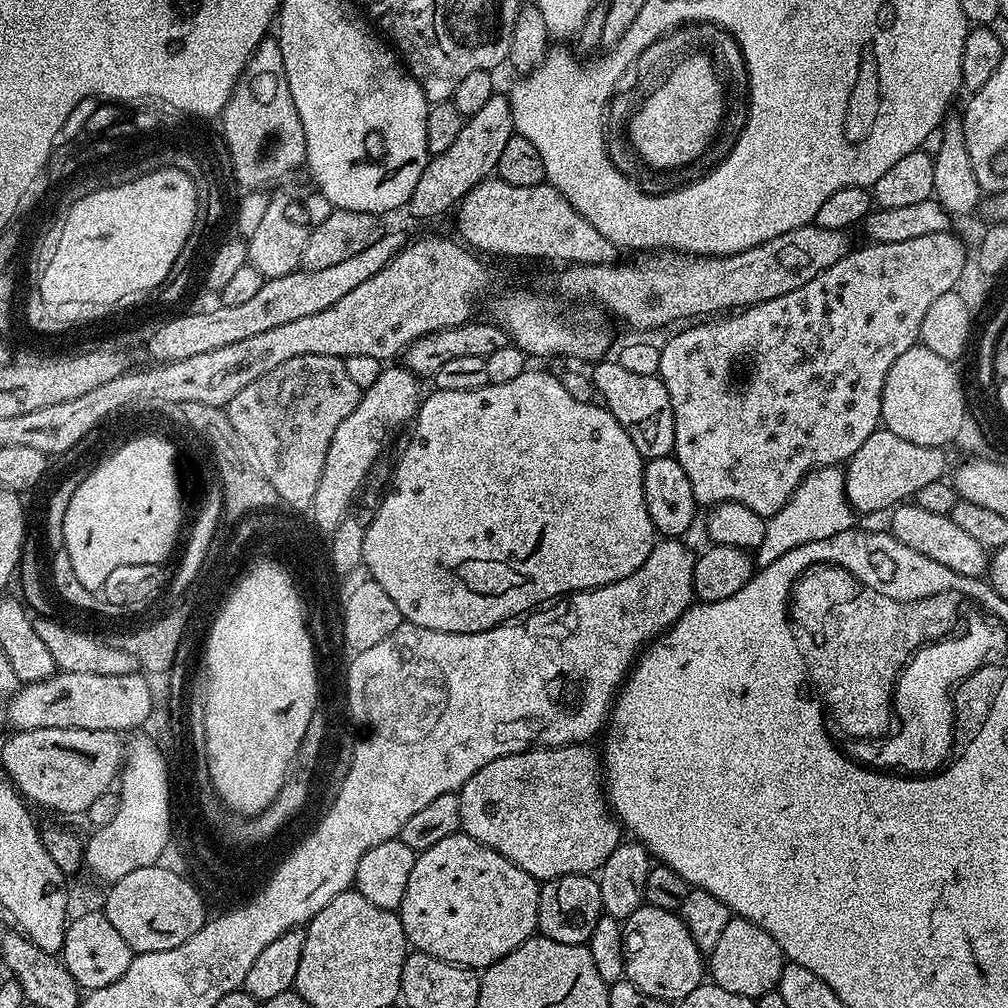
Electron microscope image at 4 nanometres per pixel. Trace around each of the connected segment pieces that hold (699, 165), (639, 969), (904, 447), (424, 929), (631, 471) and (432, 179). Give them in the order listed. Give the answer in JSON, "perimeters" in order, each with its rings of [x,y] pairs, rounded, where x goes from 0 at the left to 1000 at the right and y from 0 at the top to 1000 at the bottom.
{"perimeters":[[[[684,24],[668,29],[652,38],[645,46],[641,46],[635,54],[633,67],[639,71],[656,71],[662,72],[668,63],[671,63],[679,57],[687,55],[688,52],[697,52],[706,57],[706,64],[714,72],[715,79],[721,81],[730,90],[730,95],[723,94],[720,99],[720,121],[714,124],[714,130],[708,140],[707,153],[699,154],[697,157],[690,159],[688,163],[682,163],[679,167],[673,167],[667,170],[652,169],[646,167],[644,163],[636,161],[625,150],[625,144],[622,134],[618,130],[602,132],[603,155],[607,158],[607,163],[615,172],[624,179],[628,180],[637,189],[646,194],[657,194],[660,190],[669,190],[672,187],[685,183],[688,179],[694,179],[706,168],[710,167],[715,159],[719,159],[728,149],[730,138],[736,133],[740,125],[742,116],[742,70],[736,50],[732,46],[729,38],[723,34],[719,28],[712,28],[708,24]]],[[[636,897],[625,911],[617,914],[619,922],[619,966],[625,975],[637,986],[645,986],[654,992],[674,994],[700,972],[700,948],[692,942],[688,931],[685,931],[685,923],[676,909],[665,903],[657,903],[653,899]]],[[[874,423],[869,426],[867,431],[863,431],[863,435],[859,435],[859,438],[855,438],[855,442],[851,442],[851,446],[847,451],[839,458],[837,464],[837,485],[841,491],[841,497],[845,503],[846,508],[850,510],[856,510],[856,508],[877,508],[889,503],[891,500],[895,500],[904,497],[911,486],[915,486],[915,482],[921,481],[922,478],[931,478],[938,475],[942,468],[942,460],[940,464],[940,452],[939,447],[937,444],[928,444],[927,442],[911,442],[911,438],[899,438],[899,435],[891,435],[891,431],[883,431],[880,425]]],[[[454,824],[414,848],[395,908],[412,943],[479,962],[530,928],[535,890],[536,877],[522,863]]],[[[521,367],[518,371],[514,371],[514,375],[509,375],[507,379],[483,381],[474,387],[429,387],[426,393],[424,390],[417,398],[417,408],[413,410],[411,424],[408,426],[408,428],[410,427],[409,434],[406,435],[405,441],[402,442],[401,449],[398,450],[393,464],[391,460],[388,465],[387,479],[384,481],[379,495],[372,501],[369,517],[363,526],[363,534],[359,538],[359,546],[357,547],[360,563],[365,563],[364,570],[373,575],[375,581],[387,591],[387,597],[391,597],[391,601],[395,601],[398,612],[404,618],[414,619],[436,627],[486,625],[495,619],[505,618],[509,613],[519,612],[557,591],[563,591],[564,587],[579,587],[582,583],[592,583],[593,581],[601,581],[605,577],[614,577],[617,573],[621,573],[621,569],[629,569],[629,565],[633,565],[633,562],[637,562],[637,558],[641,558],[641,554],[645,554],[645,546],[648,540],[652,539],[653,529],[645,518],[645,510],[641,506],[641,494],[639,493],[639,461],[641,457],[629,442],[629,438],[625,438],[625,431],[621,431],[621,427],[617,427],[617,423],[609,415],[609,411],[605,411],[602,405],[589,403],[583,400],[582,396],[576,394],[574,397],[554,374],[547,373],[544,369],[528,368]]],[[[490,93],[474,113],[461,118],[454,138],[440,152],[426,158],[423,169],[419,169],[419,177],[415,177],[415,185],[411,185],[411,192],[405,198],[404,209],[409,209],[417,218],[437,214],[439,210],[447,211],[462,191],[491,172],[494,156],[508,134],[507,98],[503,94]]]]}

